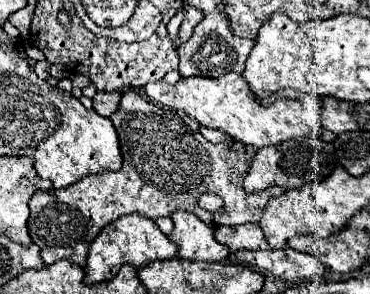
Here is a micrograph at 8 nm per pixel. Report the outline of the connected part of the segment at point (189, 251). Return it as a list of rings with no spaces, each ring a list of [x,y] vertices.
[[[173,213],[175,229],[169,239],[179,247],[181,259],[199,259],[199,261],[225,261],[229,249],[219,245],[213,235],[213,227],[205,225],[191,213]]]

